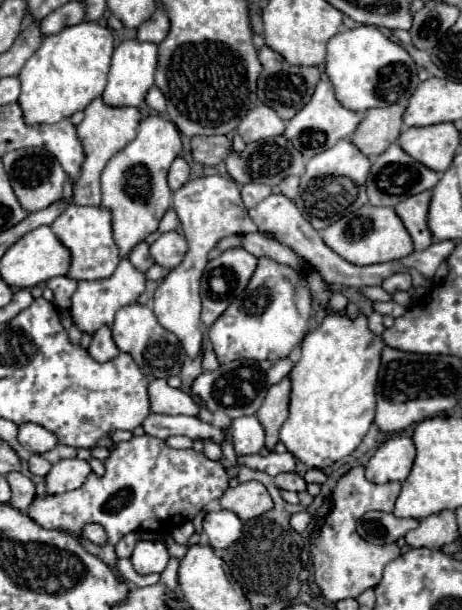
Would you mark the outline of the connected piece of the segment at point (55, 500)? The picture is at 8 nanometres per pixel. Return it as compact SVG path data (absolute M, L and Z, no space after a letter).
M143 435L143 437L133 437L131 441L121 441L115 443L109 449L109 457L103 461L105 465L105 475L97 477L95 473L89 473L87 481L69 493L63 495L37 495L33 503L29 505L29 517L39 523L45 529L63 529L73 535L79 535L83 525L89 521L97 521L105 527L107 531L107 545L97 547L95 553L117 573L117 555L115 555L115 545L117 541L131 533L131 531L153 531L153 533L169 533L173 527L193 519L209 501L219 499L223 491L229 487L229 477L225 473L225 467L219 461L207 459L203 453L195 453L193 449L171 449L165 445L163 439Z

